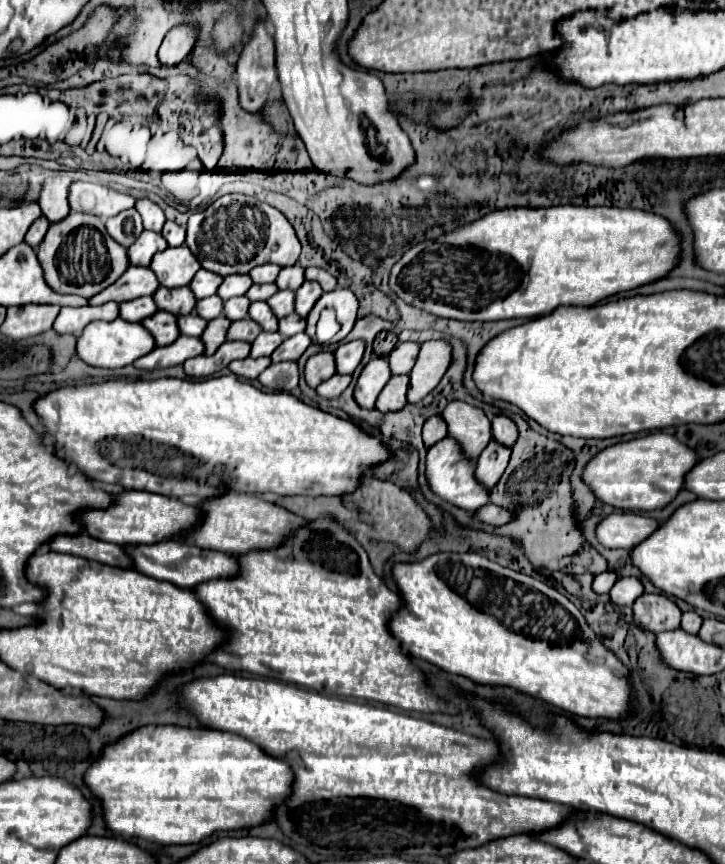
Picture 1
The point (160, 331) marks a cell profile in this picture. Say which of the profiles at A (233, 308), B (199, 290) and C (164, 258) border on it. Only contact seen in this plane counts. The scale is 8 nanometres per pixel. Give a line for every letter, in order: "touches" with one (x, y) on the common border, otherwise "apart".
A: apart
B: apart
C: apart

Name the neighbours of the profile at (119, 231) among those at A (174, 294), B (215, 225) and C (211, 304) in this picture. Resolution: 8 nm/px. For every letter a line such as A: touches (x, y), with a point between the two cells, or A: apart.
A: apart
B: apart
C: apart

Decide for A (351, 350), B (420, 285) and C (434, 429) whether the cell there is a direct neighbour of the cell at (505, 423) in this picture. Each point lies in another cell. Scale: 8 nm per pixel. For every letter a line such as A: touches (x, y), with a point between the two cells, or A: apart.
A: apart
B: apart
C: apart

